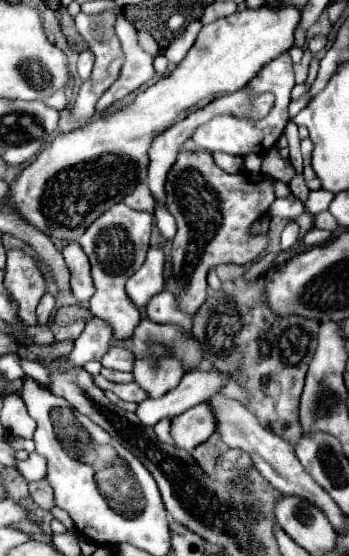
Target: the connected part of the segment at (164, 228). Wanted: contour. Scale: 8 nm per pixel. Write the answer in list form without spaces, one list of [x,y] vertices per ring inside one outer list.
[[[156,201],[154,217],[156,217],[156,225],[158,225],[160,233],[162,233],[166,239],[172,239],[172,237],[176,235],[176,223],[174,223],[174,217],[166,211],[166,207],[158,205],[158,201]]]

